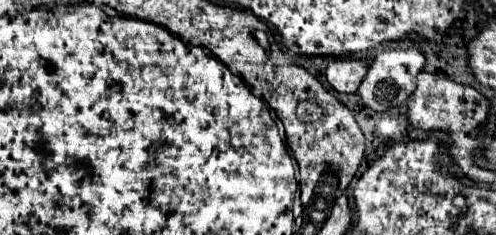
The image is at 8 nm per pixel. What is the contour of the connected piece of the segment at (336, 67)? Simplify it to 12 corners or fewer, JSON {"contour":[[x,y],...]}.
{"contour":[[333,59],[325,77],[339,93],[355,93],[367,75],[363,59]]}

